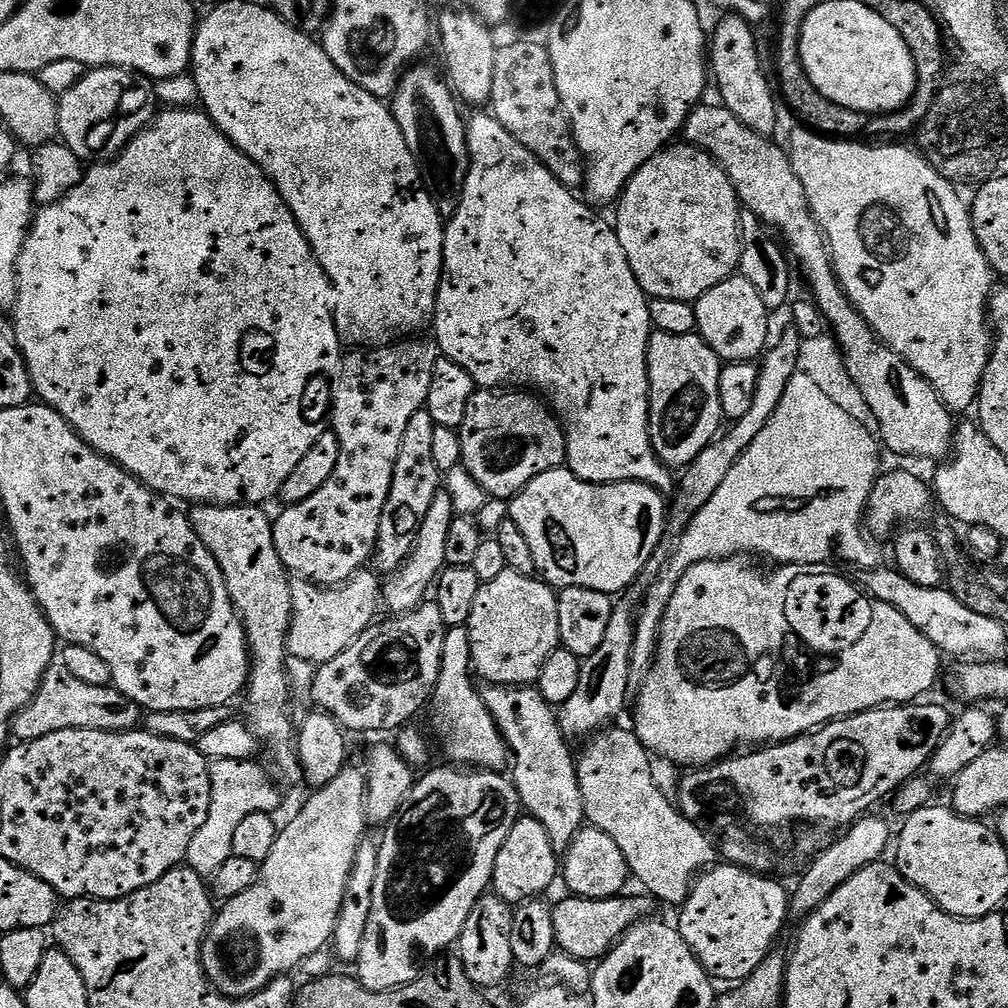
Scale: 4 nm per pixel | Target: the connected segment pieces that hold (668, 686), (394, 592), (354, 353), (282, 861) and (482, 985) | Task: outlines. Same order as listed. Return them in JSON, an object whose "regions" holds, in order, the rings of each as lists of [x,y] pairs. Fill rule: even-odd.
{"regions":[[[[729,558],[727,560],[703,560],[678,582],[674,594],[670,598],[670,606],[666,606],[666,614],[662,618],[660,627],[660,641],[656,643],[656,656],[652,660],[652,667],[643,677],[644,685],[640,693],[635,693],[636,725],[634,731],[653,757],[661,756],[672,764],[681,764],[684,770],[706,768],[743,749],[745,746],[767,746],[769,744],[783,744],[796,736],[807,736],[809,732],[824,727],[831,720],[841,720],[843,716],[853,716],[871,708],[883,708],[897,704],[911,704],[919,701],[936,684],[940,676],[940,660],[942,653],[935,648],[894,606],[886,606],[886,602],[873,600],[865,594],[855,583],[852,584],[844,576],[835,576],[828,570],[802,570],[798,564],[781,564],[773,567],[773,572],[763,572],[751,564],[748,558]]],[[[442,490],[438,494],[434,494],[434,502],[430,502],[430,510],[426,510],[426,518],[422,518],[420,529],[416,532],[416,541],[413,544],[412,552],[408,556],[408,561],[401,567],[393,576],[387,577],[381,589],[381,597],[385,607],[391,609],[390,612],[394,614],[401,614],[415,610],[419,605],[425,601],[427,597],[426,592],[431,591],[436,578],[443,571],[446,566],[446,541],[447,533],[450,531],[450,522],[456,519],[458,509],[456,504],[452,501],[452,496],[448,490]]],[[[405,338],[394,344],[385,344],[382,348],[352,350],[341,359],[340,367],[334,373],[336,381],[332,384],[332,424],[330,424],[330,430],[338,438],[338,446],[340,447],[338,466],[334,466],[334,474],[330,474],[330,482],[326,482],[326,486],[322,486],[322,490],[318,490],[318,494],[310,494],[310,498],[306,498],[306,502],[287,505],[283,509],[285,512],[280,517],[275,517],[272,526],[274,546],[278,550],[281,562],[289,573],[295,574],[299,579],[311,581],[313,584],[321,586],[344,586],[356,572],[363,569],[373,559],[378,542],[378,526],[382,522],[382,510],[386,506],[386,498],[390,494],[390,486],[394,478],[394,462],[398,462],[398,446],[402,446],[402,434],[406,434],[406,425],[410,422],[410,418],[421,412],[427,405],[430,394],[430,378],[434,374],[434,366],[442,359],[440,346],[435,339],[420,339]]],[[[346,766],[342,770],[342,774],[338,774],[338,778],[334,778],[334,782],[330,782],[325,788],[317,788],[311,793],[312,797],[305,802],[300,808],[300,813],[289,822],[288,825],[281,827],[276,834],[274,842],[274,850],[270,850],[268,857],[258,864],[258,875],[256,884],[250,886],[250,890],[246,890],[246,894],[238,894],[233,900],[227,901],[223,905],[224,908],[215,913],[214,919],[208,925],[208,936],[204,939],[204,953],[202,954],[202,962],[204,963],[204,972],[208,976],[208,981],[213,988],[217,988],[223,996],[252,996],[256,992],[261,992],[271,980],[275,980],[277,976],[283,976],[291,973],[291,968],[299,966],[303,960],[311,958],[315,952],[320,952],[325,947],[329,947],[332,935],[336,929],[338,922],[338,914],[342,906],[342,898],[346,894],[346,886],[350,882],[350,874],[352,867],[356,861],[358,854],[358,846],[366,839],[366,813],[364,810],[364,798],[366,795],[366,776],[363,771],[360,772],[353,766]]],[[[486,894],[476,903],[474,910],[470,910],[470,918],[466,918],[466,926],[462,926],[462,934],[458,941],[458,955],[470,982],[474,982],[477,988],[489,990],[504,984],[516,964],[514,950],[510,950],[510,926],[512,925],[513,905],[507,904],[501,896]]]]}

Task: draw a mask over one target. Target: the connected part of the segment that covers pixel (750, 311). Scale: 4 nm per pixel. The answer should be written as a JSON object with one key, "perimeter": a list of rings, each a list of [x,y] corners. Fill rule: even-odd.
{"perimeter":[[[733,274],[727,280],[723,280],[714,290],[702,294],[700,299],[695,301],[696,309],[696,332],[714,350],[714,354],[724,362],[752,362],[757,359],[769,347],[768,340],[768,312],[769,305],[764,303],[764,297],[746,282],[746,278],[739,274]]]}

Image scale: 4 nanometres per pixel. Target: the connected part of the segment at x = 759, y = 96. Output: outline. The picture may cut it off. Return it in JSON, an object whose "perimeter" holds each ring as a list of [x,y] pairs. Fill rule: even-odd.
{"perimeter":[[[724,14],[724,17],[716,24],[716,29],[710,32],[710,76],[714,81],[714,88],[720,91],[719,103],[738,118],[750,130],[754,130],[759,136],[771,137],[776,128],[776,100],[774,88],[768,85],[768,76],[760,65],[760,52],[756,49],[756,36],[752,33],[753,25],[739,14]]]}

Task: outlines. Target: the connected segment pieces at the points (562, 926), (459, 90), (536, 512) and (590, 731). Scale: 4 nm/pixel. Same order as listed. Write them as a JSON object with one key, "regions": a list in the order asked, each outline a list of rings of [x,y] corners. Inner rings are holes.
{"regions":[[[[621,894],[605,900],[587,900],[581,896],[565,895],[561,904],[551,905],[554,918],[554,938],[559,951],[585,962],[599,962],[639,920],[647,920],[658,908],[657,901],[647,894]]],[[[459,11],[444,12],[440,16],[440,24],[438,20],[440,52],[444,55],[442,72],[447,79],[448,87],[465,105],[466,103],[487,105],[494,94],[494,62],[498,41],[492,37],[493,29],[475,12]]],[[[555,468],[546,474],[538,474],[538,478],[534,478],[534,482],[527,484],[518,495],[512,497],[510,501],[510,519],[516,523],[518,530],[522,530],[522,534],[529,544],[530,550],[534,553],[534,562],[536,563],[536,571],[547,583],[551,584],[553,589],[559,590],[569,588],[570,586],[582,586],[586,590],[598,590],[609,594],[624,594],[629,591],[628,588],[634,585],[640,579],[640,573],[643,572],[646,562],[650,562],[650,558],[654,554],[654,550],[662,543],[666,535],[666,504],[664,508],[665,493],[658,488],[651,488],[649,484],[644,484],[641,480],[631,480],[630,482],[618,482],[617,484],[591,484],[585,480],[578,479],[573,472],[567,468]]],[[[621,595],[613,603],[610,626],[606,626],[606,635],[603,636],[602,643],[598,645],[598,650],[594,650],[594,654],[583,657],[578,678],[578,690],[574,690],[574,694],[570,694],[570,698],[565,704],[559,705],[558,719],[565,737],[591,738],[605,731],[615,721],[612,719],[623,710],[624,703],[627,700],[629,703],[628,683],[634,679],[632,647],[636,633],[636,617],[642,603],[639,595],[637,597],[632,595]]]]}

